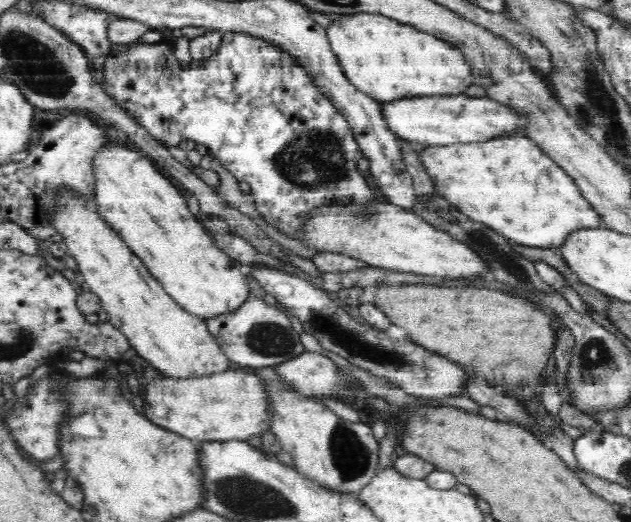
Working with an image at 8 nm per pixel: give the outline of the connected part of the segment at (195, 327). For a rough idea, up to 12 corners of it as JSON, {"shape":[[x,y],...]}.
{"shape":[[98,212],[51,224],[108,322],[169,378],[229,359]]}

